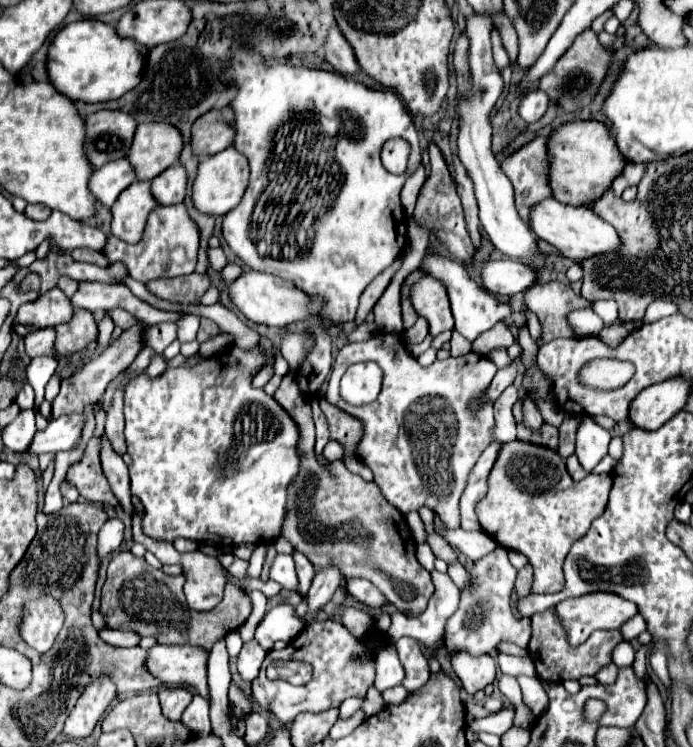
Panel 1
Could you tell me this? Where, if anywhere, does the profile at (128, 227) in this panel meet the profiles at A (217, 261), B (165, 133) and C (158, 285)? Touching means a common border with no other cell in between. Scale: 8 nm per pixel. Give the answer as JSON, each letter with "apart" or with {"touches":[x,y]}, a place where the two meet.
{"A":"apart","B":{"touches":[143,180]},"C":"apart"}

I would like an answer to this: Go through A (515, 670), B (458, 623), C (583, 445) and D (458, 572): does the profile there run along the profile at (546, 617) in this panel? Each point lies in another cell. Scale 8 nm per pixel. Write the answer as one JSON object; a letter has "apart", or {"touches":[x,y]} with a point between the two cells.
{"A":{"touches":[532,664]},"B":{"touches":[530,632]},"C":"apart","D":"apart"}

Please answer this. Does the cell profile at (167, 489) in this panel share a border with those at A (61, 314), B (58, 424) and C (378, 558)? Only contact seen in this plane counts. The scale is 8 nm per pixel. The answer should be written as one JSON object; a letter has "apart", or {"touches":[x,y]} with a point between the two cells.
{"A":"apart","B":"apart","C":{"touches":[298,453]}}

